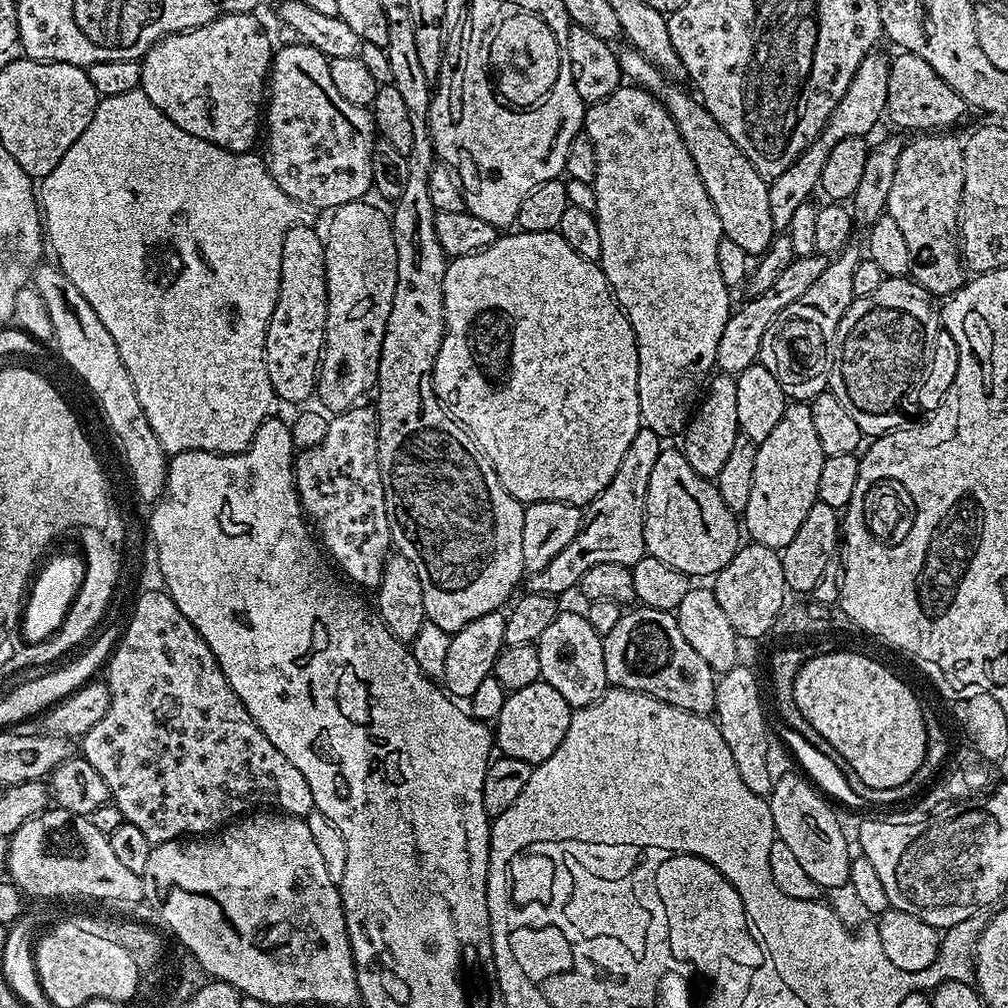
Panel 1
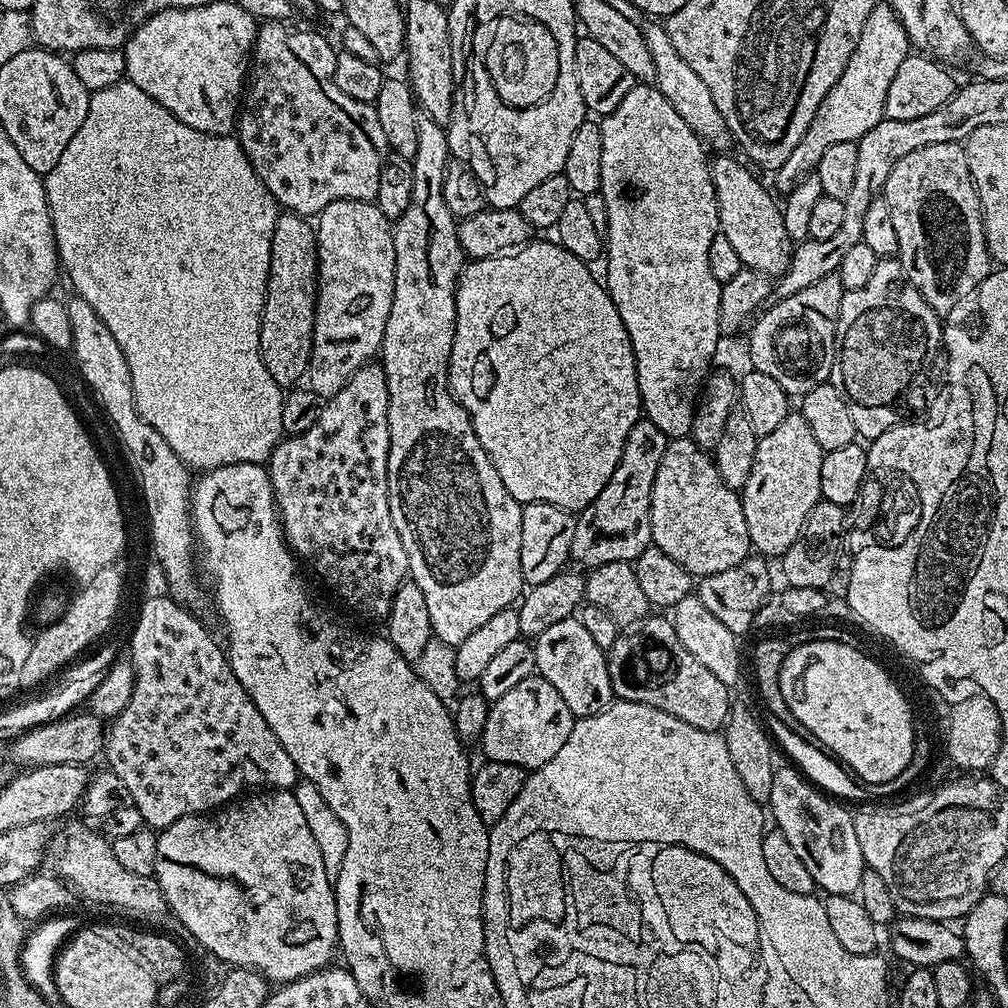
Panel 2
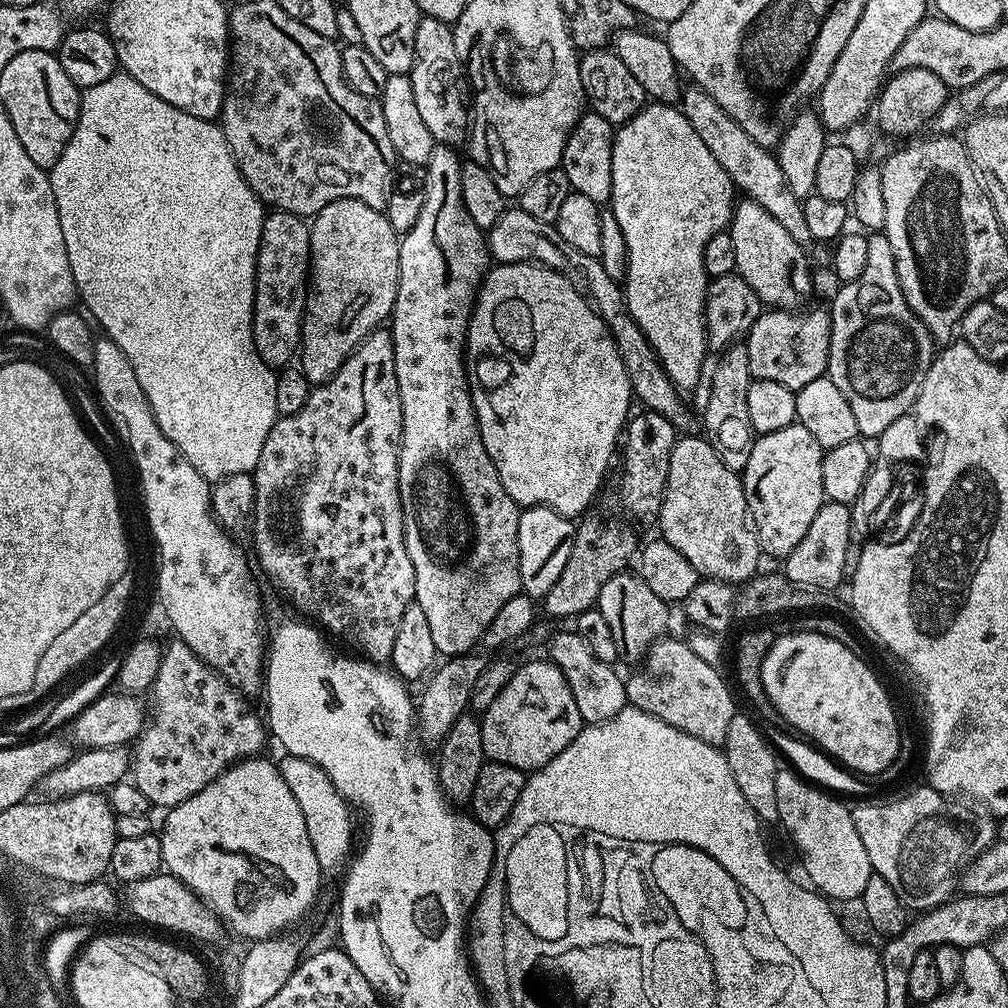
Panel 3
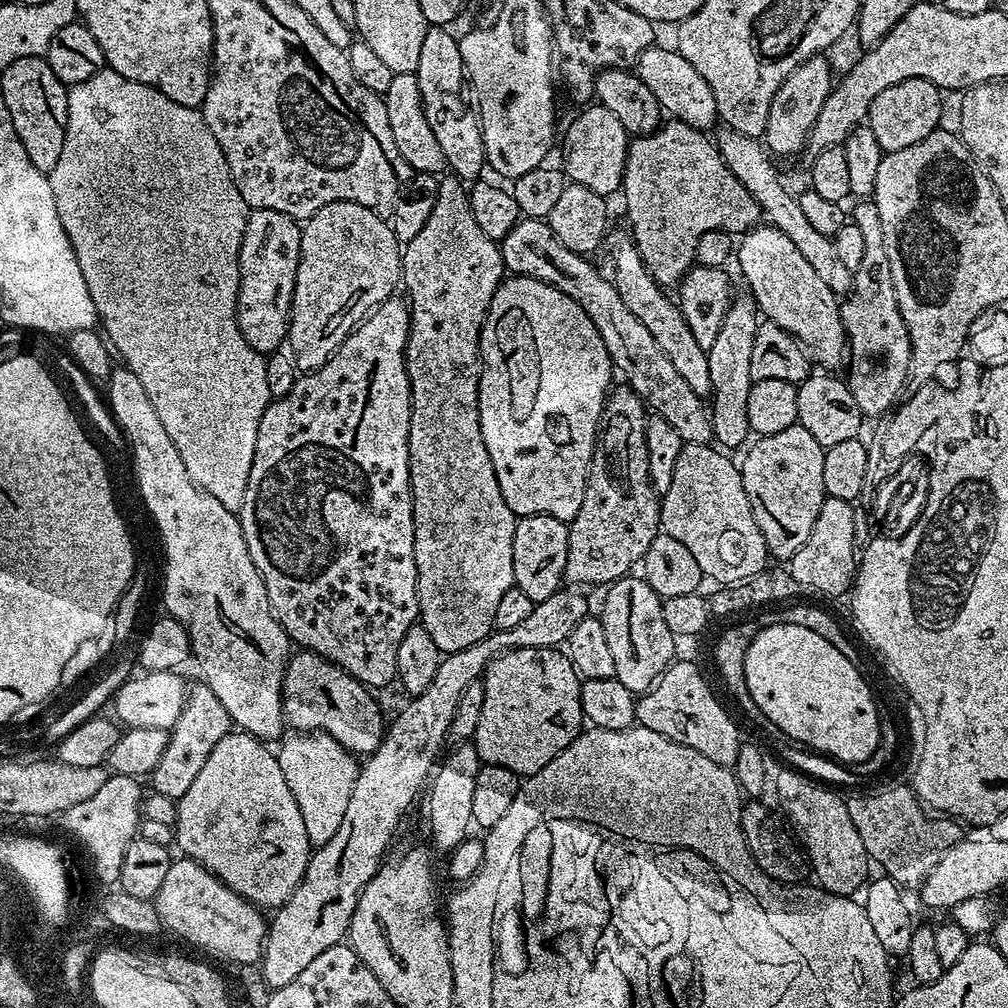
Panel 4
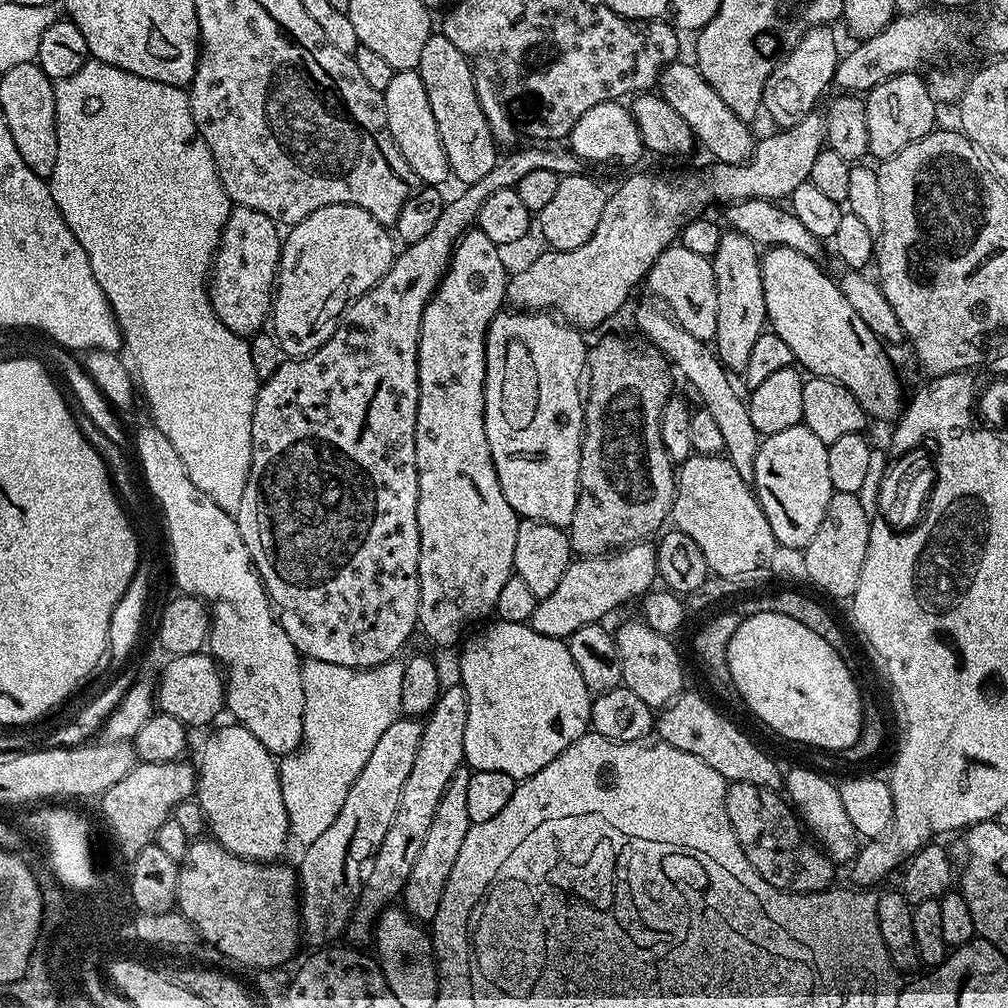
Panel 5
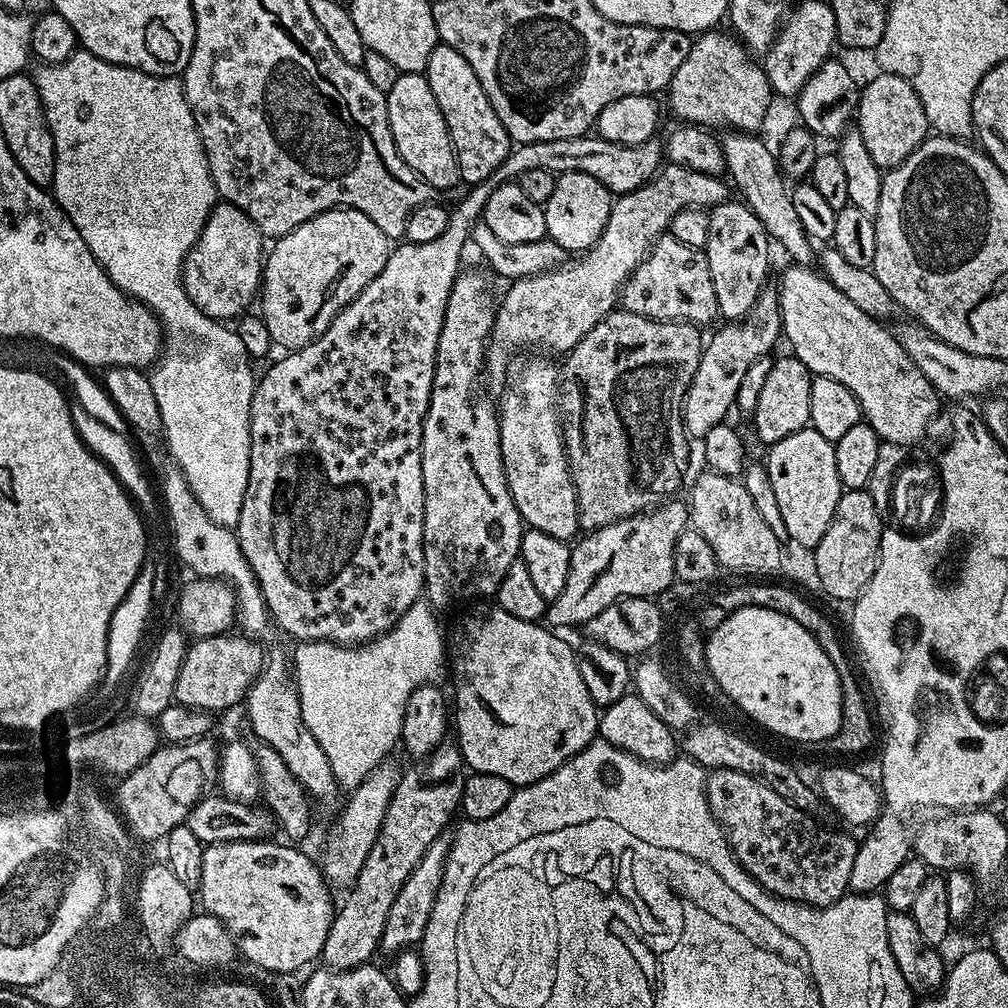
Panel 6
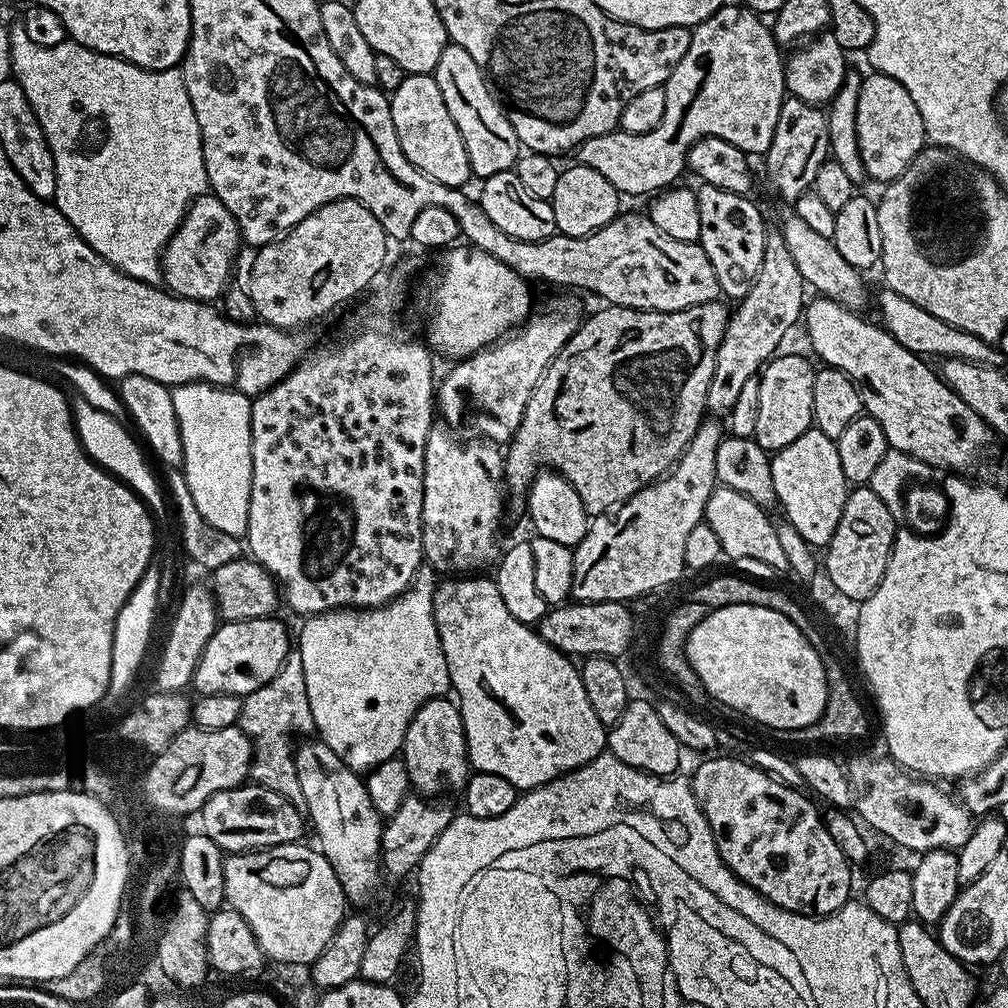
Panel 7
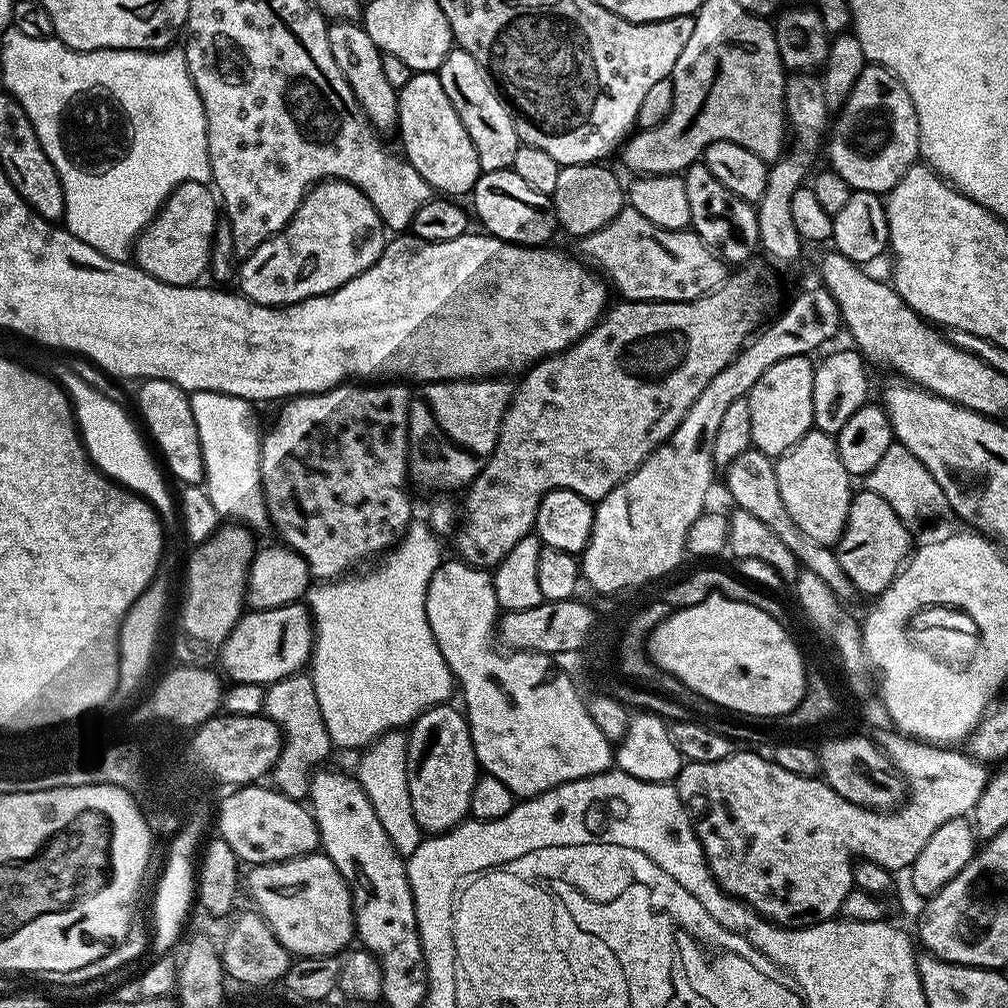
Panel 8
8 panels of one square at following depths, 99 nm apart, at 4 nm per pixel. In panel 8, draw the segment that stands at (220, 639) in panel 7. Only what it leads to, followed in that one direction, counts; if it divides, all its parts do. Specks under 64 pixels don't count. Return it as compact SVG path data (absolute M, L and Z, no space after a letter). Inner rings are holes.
M303 603L278 606L274 610L248 610L220 647L219 671L238 684L269 686L299 673L312 659L313 643L314 621L311 611Z

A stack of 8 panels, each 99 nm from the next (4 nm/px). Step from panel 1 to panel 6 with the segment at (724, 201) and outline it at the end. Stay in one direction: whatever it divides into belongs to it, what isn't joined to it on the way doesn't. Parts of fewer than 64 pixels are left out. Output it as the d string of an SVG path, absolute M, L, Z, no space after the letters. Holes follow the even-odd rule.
M791 266L780 276L778 291L780 293L780 313L782 314L783 339L788 340L791 355L796 356L808 367L813 376L834 378L834 382L842 382L860 407L860 415L875 430L881 441L886 444L902 444L913 446L924 436L928 423L936 416L942 403L941 397L926 382L926 374L910 362L910 354L902 350L891 331L888 332L881 321L870 314L862 314L842 290L838 290L828 279L812 266Z

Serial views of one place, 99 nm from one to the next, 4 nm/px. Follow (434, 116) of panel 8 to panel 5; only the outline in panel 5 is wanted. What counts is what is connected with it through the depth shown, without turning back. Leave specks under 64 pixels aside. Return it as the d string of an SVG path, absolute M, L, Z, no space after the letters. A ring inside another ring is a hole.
M419 71L394 72L390 86L384 91L384 109L390 138L394 138L394 146L398 146L402 158L406 158L406 166L414 170L421 185L444 186L450 180L448 159L442 138L438 138L438 122L434 122L430 98L426 98L426 86L422 86Z

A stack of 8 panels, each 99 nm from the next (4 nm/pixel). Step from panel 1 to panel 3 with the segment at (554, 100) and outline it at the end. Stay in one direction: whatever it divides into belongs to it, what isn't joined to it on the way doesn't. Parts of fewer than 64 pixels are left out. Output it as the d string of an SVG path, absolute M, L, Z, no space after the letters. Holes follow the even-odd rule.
M532 76L532 98L512 98L496 84L488 84L488 88L478 89L470 100L471 159L488 171L490 178L494 178L494 186L498 186L504 197L519 197L520 191L534 178L538 178L538 174L546 174L546 170L560 167L562 150L585 104L580 76Z

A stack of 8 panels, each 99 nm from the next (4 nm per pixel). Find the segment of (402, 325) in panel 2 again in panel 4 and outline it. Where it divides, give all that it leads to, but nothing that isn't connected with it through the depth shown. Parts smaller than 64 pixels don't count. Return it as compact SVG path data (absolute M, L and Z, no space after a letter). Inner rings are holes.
M448 174L440 180L438 198L434 202L434 210L430 210L430 218L426 218L426 226L408 244L402 248L402 288L408 291L407 303L410 305L408 317L408 345L404 351L404 361L408 371L408 381L412 391L412 413L410 414L410 438L408 439L408 457L410 458L410 486L412 487L412 513L414 514L414 562L416 563L416 593L420 603L419 623L423 624L426 634L434 638L434 646L438 646L441 654L466 650L466 646L474 646L474 642L482 642L482 638L491 636L494 631L494 614L498 611L498 601L505 596L506 590L514 587L514 530L517 516L506 506L506 498L502 498L502 490L498 486L498 478L494 474L494 466L490 462L490 454L486 450L486 442L480 429L480 331L488 313L490 302L498 290L500 281L505 279L506 269L497 241L486 238L478 222L474 222L474 214L470 210L468 192L465 185L457 177Z

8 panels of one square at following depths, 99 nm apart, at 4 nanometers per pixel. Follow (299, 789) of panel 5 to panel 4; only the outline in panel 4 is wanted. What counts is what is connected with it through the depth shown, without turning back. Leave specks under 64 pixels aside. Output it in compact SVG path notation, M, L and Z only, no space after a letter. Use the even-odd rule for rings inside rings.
M324 732L290 736L279 745L281 748L276 752L278 766L282 766L282 774L286 777L286 786L290 786L290 794L294 794L294 802L298 802L298 810L306 826L306 838L313 849L318 849L334 838L342 817L346 815L352 783L356 781L358 760Z

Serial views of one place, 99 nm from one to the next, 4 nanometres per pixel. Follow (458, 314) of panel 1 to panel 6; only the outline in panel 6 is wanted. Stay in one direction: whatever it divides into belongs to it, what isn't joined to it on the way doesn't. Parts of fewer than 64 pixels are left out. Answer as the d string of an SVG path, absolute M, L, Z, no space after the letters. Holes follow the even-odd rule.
M522 354L508 366L506 370L506 381L508 385L504 388L504 394L500 400L498 398L498 415L500 418L500 449L502 450L502 462L504 463L504 473L510 494L514 498L514 506L520 511L520 518L528 528L542 530L542 534L550 534L554 538L568 542L577 535L580 528L580 505L576 498L576 488L572 484L572 475L568 469L568 454L564 450L564 429L562 427L562 416L558 411L558 368L552 365L547 355L544 354Z

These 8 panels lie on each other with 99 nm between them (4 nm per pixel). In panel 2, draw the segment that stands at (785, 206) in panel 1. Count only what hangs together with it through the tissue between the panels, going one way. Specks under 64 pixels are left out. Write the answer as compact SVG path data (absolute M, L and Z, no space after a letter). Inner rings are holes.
M878 2L874 10L870 10L870 18L866 18L862 34L858 34L854 54L850 54L850 62L846 62L842 78L838 78L830 94L822 98L822 106L818 106L814 122L810 122L806 134L802 134L802 142L798 142L798 146L794 146L790 153L790 158L786 158L786 162L782 162L782 166L775 169L777 193L792 192L803 176L816 169L822 153L829 146L835 146L838 142L856 142L862 138L862 134L866 134L866 130L874 130L874 126L878 126L878 122L885 119L884 107L890 82L894 82L898 66L902 66L909 54L908 35L898 14L886 2Z

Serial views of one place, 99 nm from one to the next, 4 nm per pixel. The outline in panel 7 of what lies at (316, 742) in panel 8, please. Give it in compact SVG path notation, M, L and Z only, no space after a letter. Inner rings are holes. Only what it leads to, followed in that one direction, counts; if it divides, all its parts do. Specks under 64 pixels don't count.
M298 648L289 649L278 674L256 691L243 697L237 720L240 729L253 741L252 764L249 768L251 779L276 794L282 794L298 809L305 809L302 786L299 785L295 751L290 734L311 735L314 718L306 691L306 676L303 673L302 654Z

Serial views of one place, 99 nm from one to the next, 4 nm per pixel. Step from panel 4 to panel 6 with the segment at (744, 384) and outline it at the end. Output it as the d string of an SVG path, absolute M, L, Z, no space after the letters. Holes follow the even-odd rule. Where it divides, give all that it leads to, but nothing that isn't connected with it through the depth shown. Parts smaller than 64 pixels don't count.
M729 198L722 204L708 212L710 218L710 238L706 255L710 266L710 278L714 278L714 298L718 298L718 313L725 321L735 322L741 320L754 306L760 296L760 291L765 288L768 276L768 244L770 237L762 222L754 214L754 210L739 199Z

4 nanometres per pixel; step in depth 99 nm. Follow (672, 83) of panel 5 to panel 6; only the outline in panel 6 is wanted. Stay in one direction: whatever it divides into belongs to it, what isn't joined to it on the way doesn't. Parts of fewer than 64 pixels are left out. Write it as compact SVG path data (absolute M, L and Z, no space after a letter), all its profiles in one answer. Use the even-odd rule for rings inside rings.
M728 130L723 133L720 140L724 165L727 175L732 175L731 183L741 192L743 203L754 210L754 214L762 222L773 241L776 240L793 256L795 263L808 266L814 260L814 244L802 230L802 222L798 222L798 214L794 211L794 202L790 195L789 185L780 171L778 156L772 152L759 139L759 135L750 132L737 132ZM744 195L744 196L743 196ZM813 248L813 252L812 252Z

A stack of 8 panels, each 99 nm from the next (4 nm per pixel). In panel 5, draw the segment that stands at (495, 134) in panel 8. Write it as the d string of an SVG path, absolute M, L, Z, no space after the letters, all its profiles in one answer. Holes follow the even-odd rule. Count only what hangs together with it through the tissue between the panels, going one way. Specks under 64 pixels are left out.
M433 34L422 50L418 69L422 86L426 86L426 98L430 98L434 122L438 122L438 138L442 138L442 146L446 150L449 173L455 179L457 176L461 180L459 183L464 186L478 182L478 178L490 174L498 159L497 142L478 102L477 77L472 76L472 68L468 64L471 64L469 57L458 50L450 38L443 34Z

